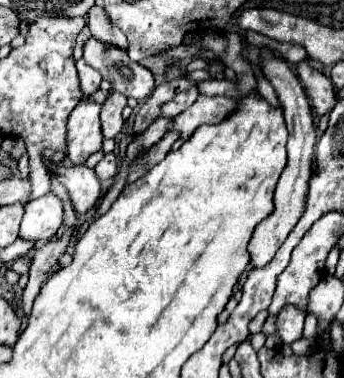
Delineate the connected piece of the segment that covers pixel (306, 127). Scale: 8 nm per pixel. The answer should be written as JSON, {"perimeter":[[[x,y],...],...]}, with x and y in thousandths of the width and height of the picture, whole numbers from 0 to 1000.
{"perimeter":[[[759,124],[753,130],[759,146],[759,183],[765,198],[788,214],[788,225],[799,230],[799,246],[811,257],[811,272],[823,283],[828,299],[828,325],[840,341],[840,378],[834,378],[834,405],[840,405],[840,426],[834,442],[817,458],[817,474],[805,484],[799,500],[799,553],[794,563],[765,579],[724,643],[724,669],[730,669],[730,701],[735,706],[765,706],[776,701],[794,675],[805,669],[805,659],[817,653],[817,643],[834,632],[834,622],[846,616],[846,606],[863,595],[863,579],[881,569],[887,558],[887,537],[892,537],[892,505],[898,505],[898,474],[904,474],[904,437],[910,437],[910,405],[916,405],[916,368],[922,352],[910,341],[910,299],[904,299],[904,278],[892,251],[881,246],[881,230],[863,209],[863,198],[840,183],[834,161],[811,156],[782,124]]]}

